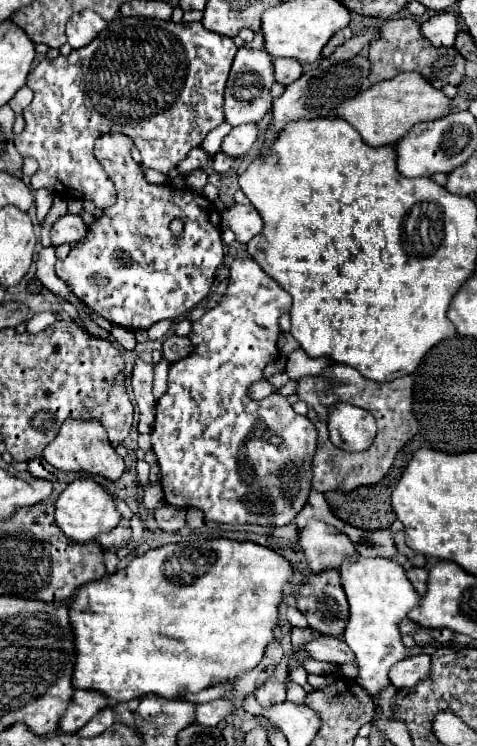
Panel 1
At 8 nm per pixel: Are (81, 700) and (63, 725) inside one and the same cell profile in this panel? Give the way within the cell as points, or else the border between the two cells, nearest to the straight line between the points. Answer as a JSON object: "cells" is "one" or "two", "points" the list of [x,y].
{"cells":"one","points":[[86,708],[69,716]]}

